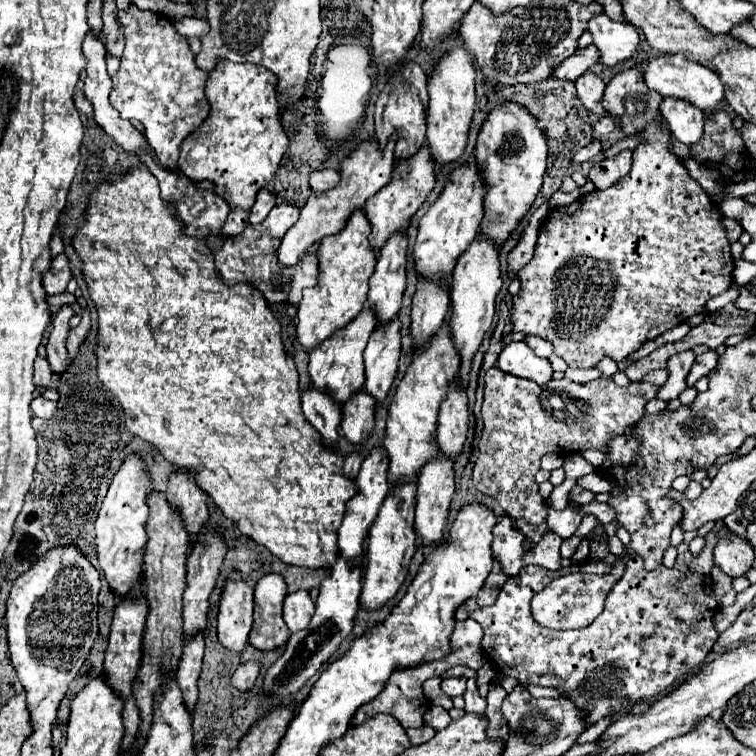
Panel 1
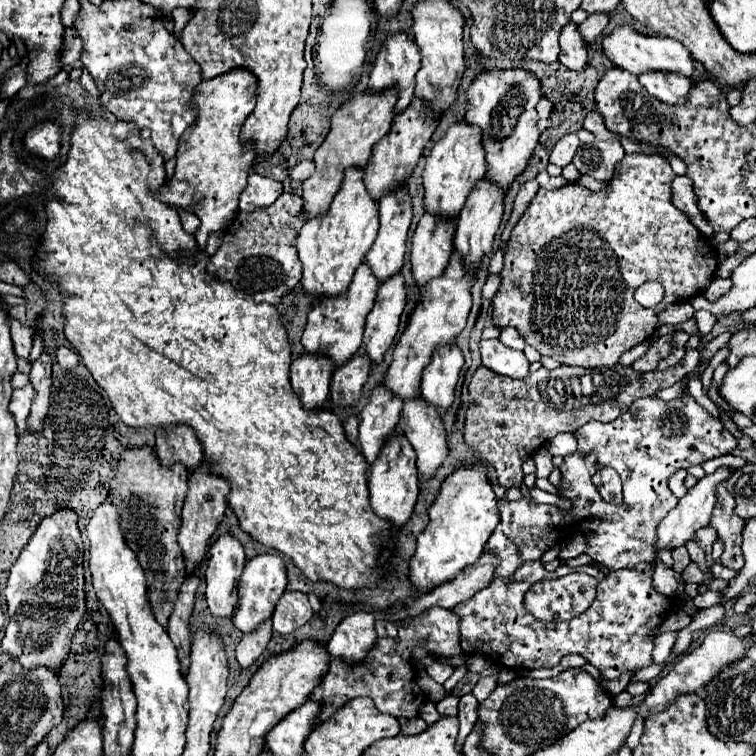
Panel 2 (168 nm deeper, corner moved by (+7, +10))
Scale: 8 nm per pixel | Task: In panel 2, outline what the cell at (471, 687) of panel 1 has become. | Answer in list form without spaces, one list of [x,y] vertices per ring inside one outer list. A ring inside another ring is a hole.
[[[466,694],[460,698],[460,706],[458,706],[458,718],[460,718],[460,732],[458,732],[458,738],[456,738],[456,748],[462,750],[462,744],[464,744],[464,738],[472,732],[476,720],[478,720],[478,714],[476,714],[476,706],[478,706],[478,700],[474,700],[472,694]]]

